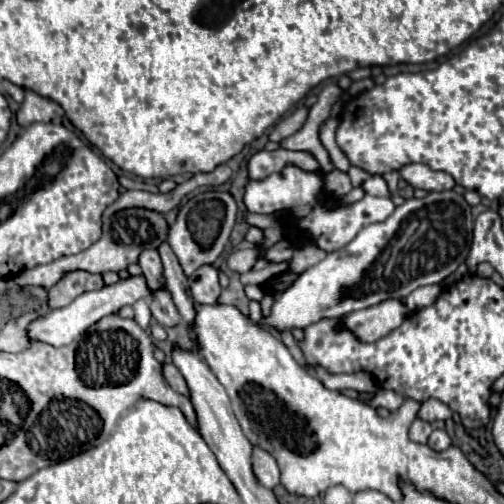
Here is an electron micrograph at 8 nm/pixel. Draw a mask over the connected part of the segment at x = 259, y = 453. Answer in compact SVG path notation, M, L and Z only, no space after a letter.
M253 448L251 460L253 460L253 474L257 482L265 488L275 488L279 484L279 470L275 458L261 448Z

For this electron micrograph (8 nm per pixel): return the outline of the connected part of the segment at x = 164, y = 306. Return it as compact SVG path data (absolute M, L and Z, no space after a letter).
M159 290L151 296L151 314L155 320L163 326L177 326L181 322L181 316L171 300L171 294L167 290Z

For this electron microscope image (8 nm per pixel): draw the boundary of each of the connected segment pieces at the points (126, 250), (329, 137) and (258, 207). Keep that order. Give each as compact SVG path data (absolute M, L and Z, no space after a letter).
M145 208L121 210L121 212L113 214L109 220L105 220L103 236L95 244L91 244L87 250L83 250L79 254L73 254L73 256L59 258L59 260L55 260L51 264L45 264L45 266L37 266L33 270L25 270L17 276L17 284L49 288L53 282L57 282L57 278L61 278L61 274L65 274L69 270L89 270L89 272L95 272L95 274L109 272L109 270L111 272L127 270L129 264L139 262L139 254L143 250L147 250L147 248L157 250L167 240L167 230L169 230L169 224L167 224L163 214L157 214L157 212L145 210Z
M329 118L323 126L321 126L321 140L323 140L323 146L329 150L331 156L343 156L337 142L335 142L335 128L337 128L337 120L335 118Z
M287 164L281 172L269 174L263 180L249 180L245 184L243 202L245 202L245 208L253 214L287 212L295 220L293 226L297 228L297 232L311 238L313 244L325 252L341 250L359 234L361 228L375 224L375 222L383 222L395 210L395 204L391 202L389 196L375 198L369 194L365 194L355 204L333 206L325 188L323 188L323 172L321 170L307 172L307 170L301 170L299 166L293 166L293 164Z

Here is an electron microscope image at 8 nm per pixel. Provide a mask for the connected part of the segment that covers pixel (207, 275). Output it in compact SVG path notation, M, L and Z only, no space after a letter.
M201 266L201 270L197 270L193 276L189 276L189 286L191 286L191 294L197 304L203 304L203 306L215 304L221 294L217 268Z

